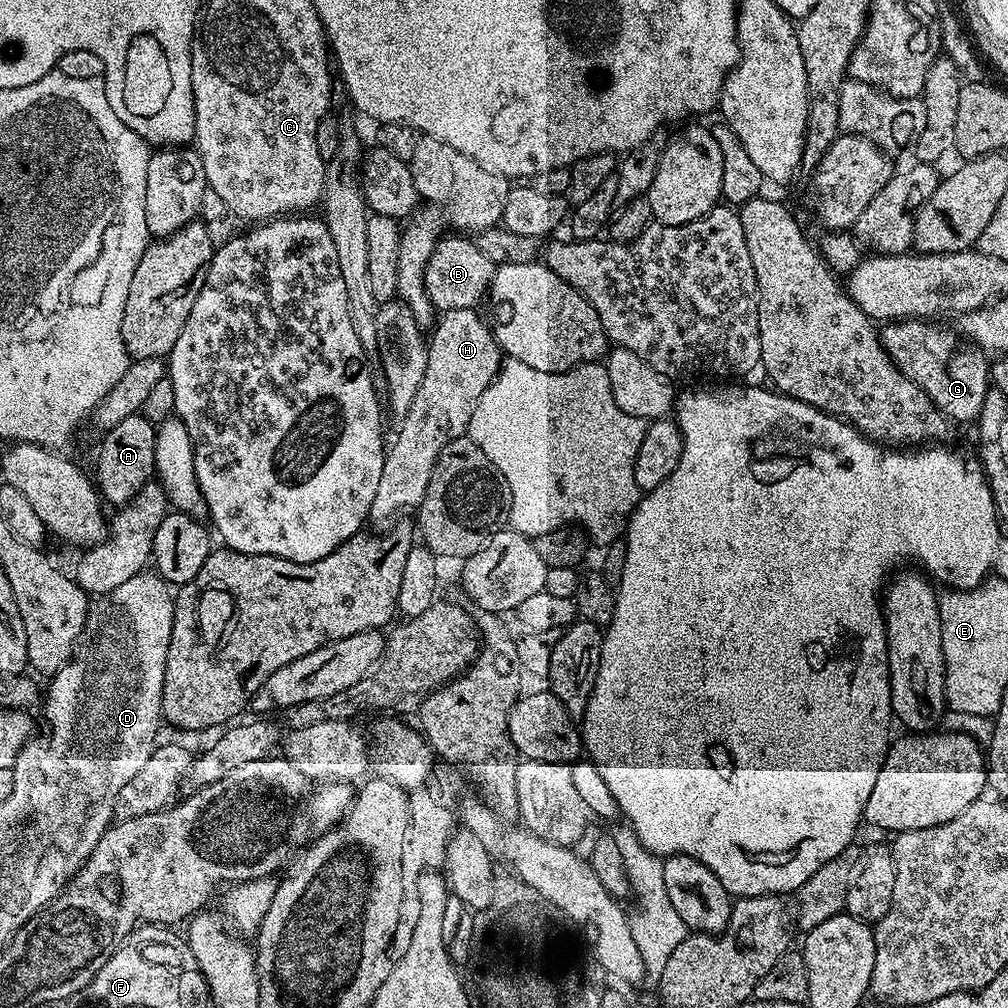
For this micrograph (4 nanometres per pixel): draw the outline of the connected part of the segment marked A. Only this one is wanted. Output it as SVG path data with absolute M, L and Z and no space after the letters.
M143 414L122 418L118 426L103 433L100 449L96 452L94 483L103 499L113 506L130 502L144 484L153 479L156 470L156 429Z

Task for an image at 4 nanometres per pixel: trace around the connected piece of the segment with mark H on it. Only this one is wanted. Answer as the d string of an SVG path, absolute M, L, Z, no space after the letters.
M476 308L445 312L435 321L432 336L430 332L427 337L428 361L422 384L418 386L418 394L414 394L414 402L410 402L410 410L399 421L396 441L393 444L391 441L385 451L382 478L368 511L368 520L380 524L376 526L395 521L403 508L415 509L422 502L442 446L467 433L478 398L482 398L486 386L498 374L502 363L500 346L493 329L488 329L478 313Z

